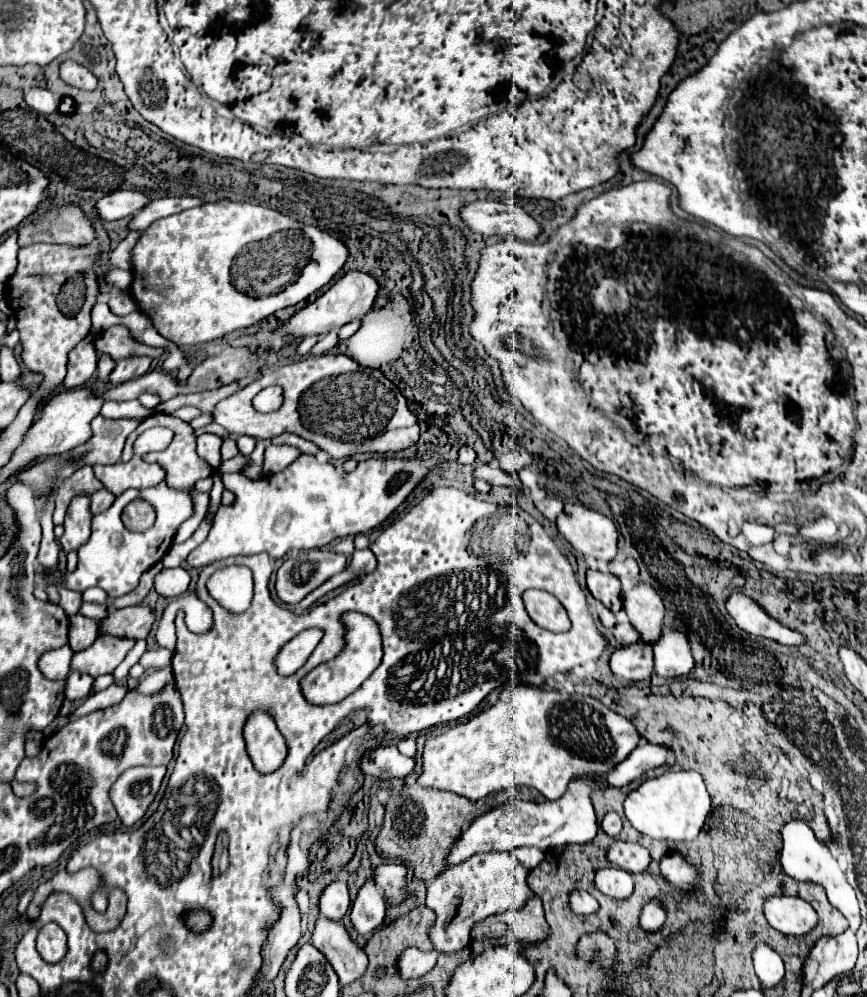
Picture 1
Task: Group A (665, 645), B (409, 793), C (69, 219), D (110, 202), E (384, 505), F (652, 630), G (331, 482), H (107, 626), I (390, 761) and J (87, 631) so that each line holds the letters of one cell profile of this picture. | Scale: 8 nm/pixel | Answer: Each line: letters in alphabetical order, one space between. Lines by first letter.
A
B
C
D
E G
F
H
I
J

